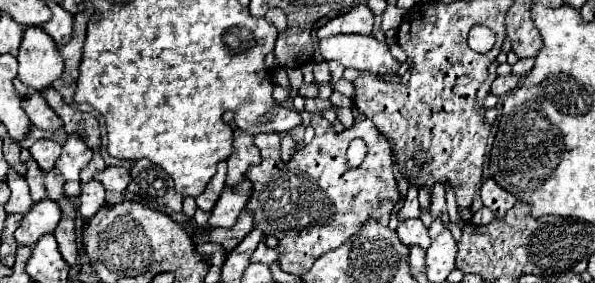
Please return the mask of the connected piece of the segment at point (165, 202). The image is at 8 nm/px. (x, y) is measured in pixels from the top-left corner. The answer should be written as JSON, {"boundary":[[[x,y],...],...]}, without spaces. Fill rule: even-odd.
{"boundary":[[[149,160],[135,162],[135,166],[131,168],[131,184],[125,192],[107,192],[109,204],[117,204],[123,200],[135,200],[165,214],[181,212],[183,208],[183,198],[177,196],[173,188],[173,178]]]}

